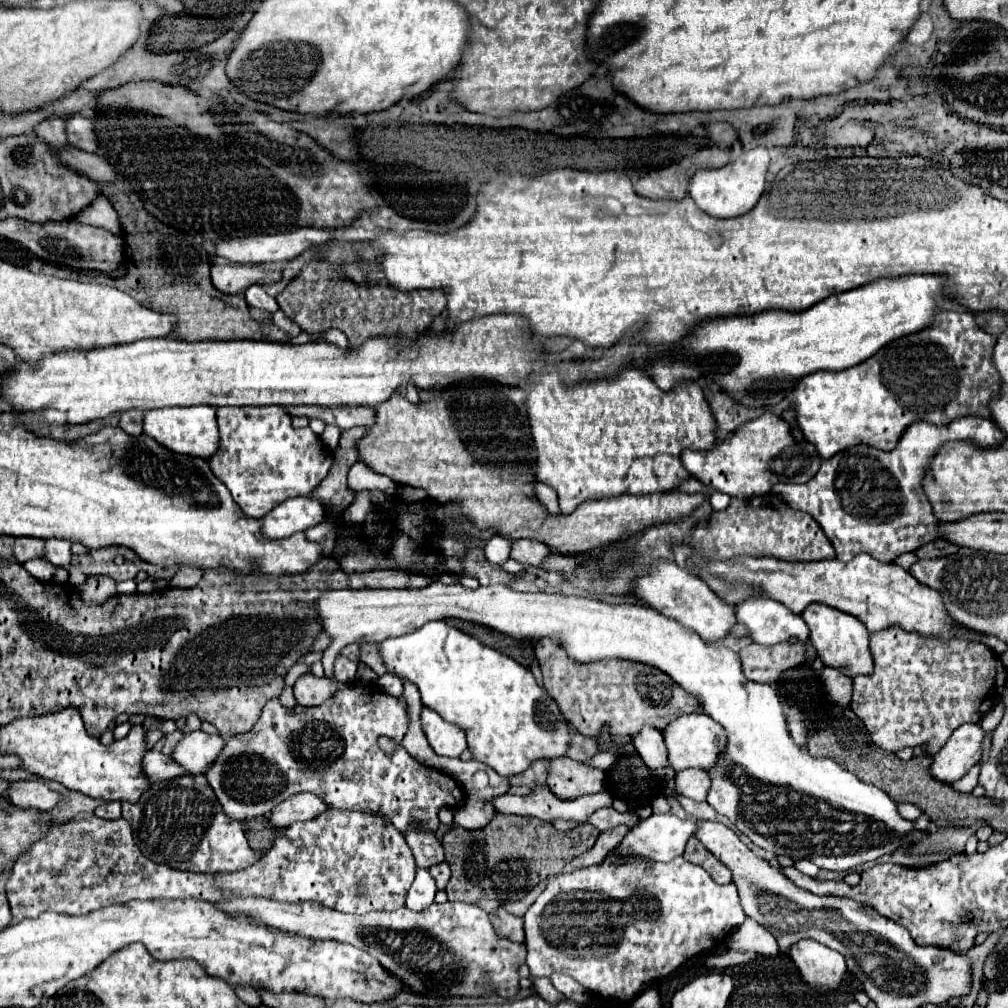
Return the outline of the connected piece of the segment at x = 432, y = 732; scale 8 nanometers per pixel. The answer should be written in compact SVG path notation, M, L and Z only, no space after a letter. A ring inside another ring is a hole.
M422 708L420 724L422 724L422 730L428 738L430 748L436 754L440 754L440 756L460 756L462 750L466 750L464 732L458 726L452 726L446 720L442 720L430 708Z

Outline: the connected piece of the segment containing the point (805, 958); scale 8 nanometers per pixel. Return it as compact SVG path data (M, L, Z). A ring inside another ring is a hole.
M798 940L790 946L788 954L810 986L820 986L826 990L838 988L848 974L844 956L816 940Z

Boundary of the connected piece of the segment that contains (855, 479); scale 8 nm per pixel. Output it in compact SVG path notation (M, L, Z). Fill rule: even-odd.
M972 414L954 418L944 426L916 420L904 430L894 450L886 452L866 444L846 448L824 460L816 476L806 484L776 484L772 492L790 508L816 518L836 548L838 560L848 562L866 552L880 562L892 562L896 556L940 538L930 502L920 486L920 478L938 446L946 440L974 440L978 446L998 446L1004 438L992 420Z

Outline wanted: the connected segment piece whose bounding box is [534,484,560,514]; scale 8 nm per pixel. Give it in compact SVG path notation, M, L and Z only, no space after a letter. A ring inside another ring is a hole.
M534 484L534 492L536 492L536 498L552 512L552 514L558 514L558 498L556 498L556 492L548 486L542 486L542 484Z

